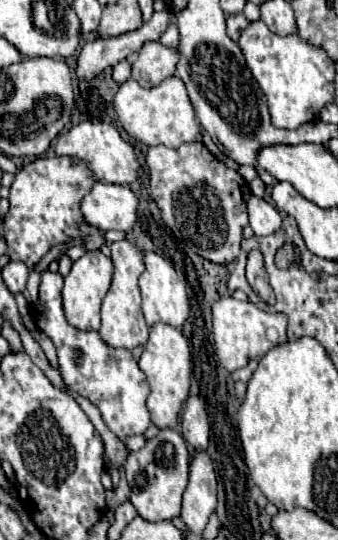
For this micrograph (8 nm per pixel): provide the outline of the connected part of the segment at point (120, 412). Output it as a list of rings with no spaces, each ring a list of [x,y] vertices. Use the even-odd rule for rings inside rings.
[[[45,271],[39,287],[39,301],[33,305],[33,319],[37,327],[47,337],[51,337],[57,349],[59,373],[63,381],[79,395],[87,397],[93,405],[97,405],[105,425],[119,439],[125,439],[129,435],[143,435],[151,425],[151,421],[145,407],[149,385],[143,371],[139,369],[139,363],[135,361],[129,349],[109,347],[97,331],[79,331],[71,327],[63,315],[61,289],[63,289],[63,277],[59,273]]]

